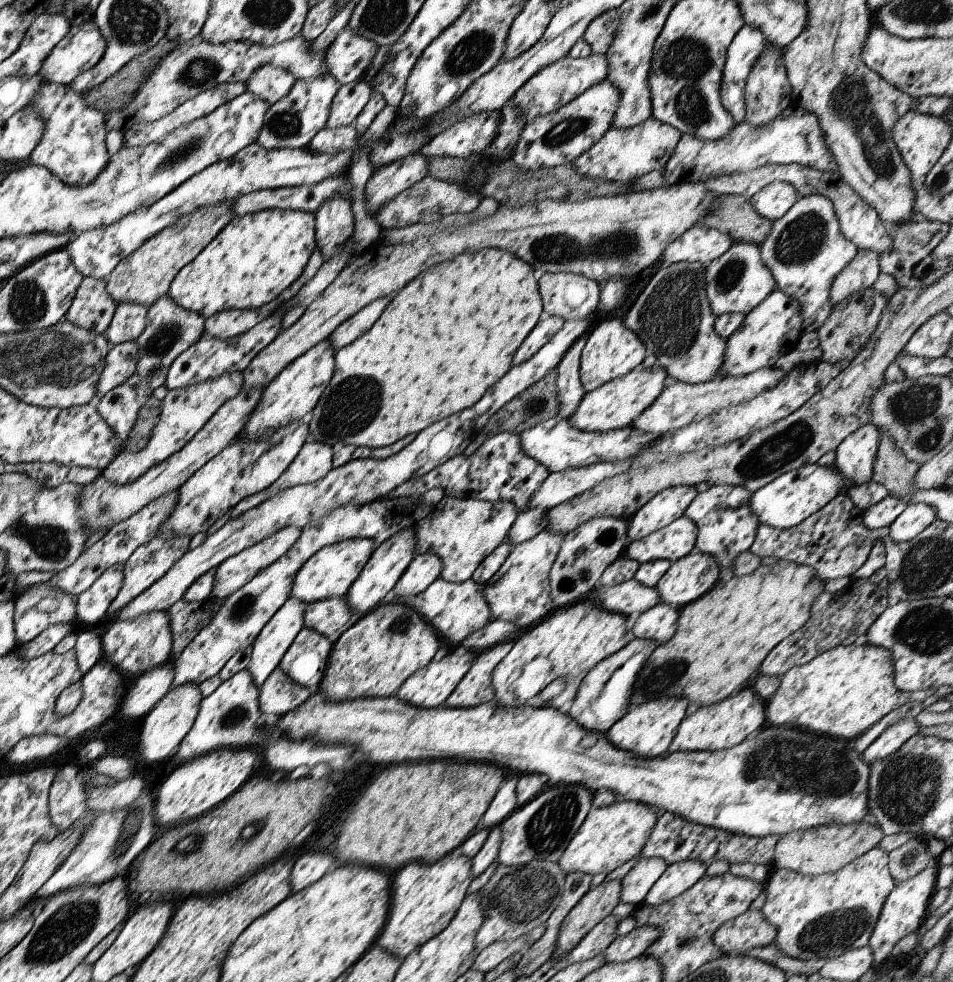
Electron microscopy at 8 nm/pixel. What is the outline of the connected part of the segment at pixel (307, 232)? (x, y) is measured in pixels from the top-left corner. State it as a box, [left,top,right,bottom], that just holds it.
[168,209,317,320]

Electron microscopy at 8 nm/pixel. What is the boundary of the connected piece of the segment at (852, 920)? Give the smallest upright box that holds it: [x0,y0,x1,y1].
[761,847,895,962]

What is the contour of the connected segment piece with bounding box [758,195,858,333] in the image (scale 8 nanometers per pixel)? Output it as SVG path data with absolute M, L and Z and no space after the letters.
M804 195L780 218L773 222L770 235L758 246L762 263L773 275L776 289L800 304L802 332L818 332L833 310L830 301L834 278L856 257L858 248L847 240L841 232L832 202L821 195Z

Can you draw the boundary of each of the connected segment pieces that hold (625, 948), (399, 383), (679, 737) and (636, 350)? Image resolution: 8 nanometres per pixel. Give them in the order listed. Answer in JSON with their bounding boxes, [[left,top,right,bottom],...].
[[604,926,660,963],[307,249,543,450],[669,685,766,752],[579,316,645,392]]

